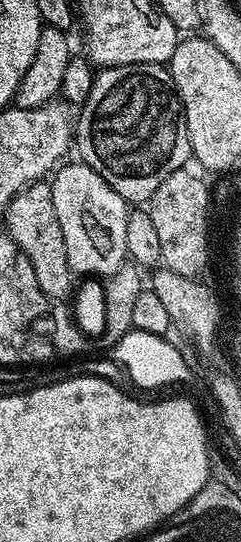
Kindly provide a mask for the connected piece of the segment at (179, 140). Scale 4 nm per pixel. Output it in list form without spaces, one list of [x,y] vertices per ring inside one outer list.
[[[127,64],[117,68],[100,68],[93,75],[90,98],[86,98],[86,102],[79,109],[79,112],[78,119],[74,124],[74,148],[75,151],[80,151],[79,159],[83,163],[89,164],[98,174],[102,174],[102,178],[106,178],[106,182],[110,182],[110,186],[114,186],[114,190],[118,190],[118,194],[123,200],[128,201],[129,205],[140,206],[151,201],[154,190],[158,190],[158,186],[162,186],[162,182],[166,182],[166,178],[170,178],[170,174],[174,174],[174,170],[185,167],[189,163],[187,160],[193,159],[190,134],[184,117],[184,103],[180,101],[180,94],[176,91],[176,83],[172,81],[172,73],[165,65]]]

